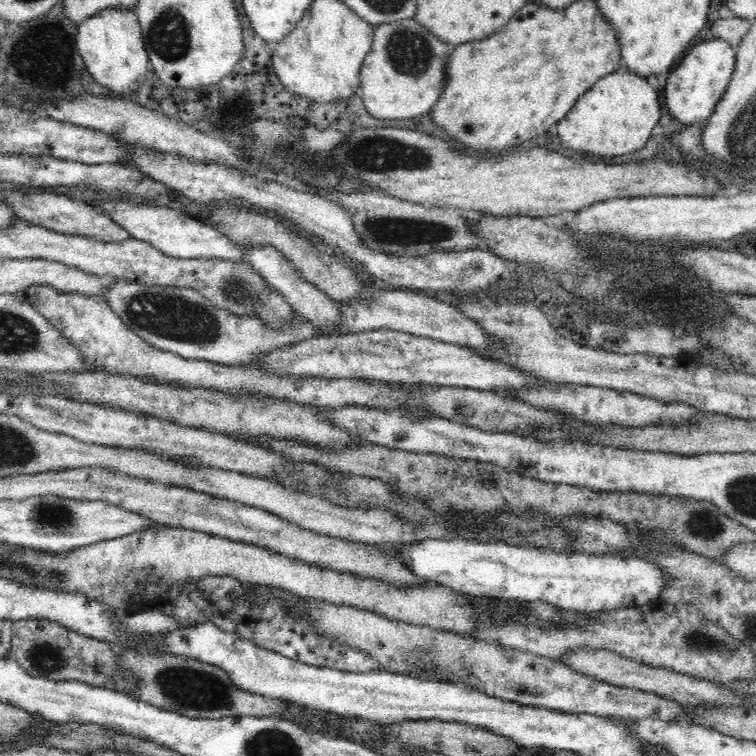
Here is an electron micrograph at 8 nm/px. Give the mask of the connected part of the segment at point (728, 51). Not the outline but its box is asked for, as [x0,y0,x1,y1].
[664,39,735,126]

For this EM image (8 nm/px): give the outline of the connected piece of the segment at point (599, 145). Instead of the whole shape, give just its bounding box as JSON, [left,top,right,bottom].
[557,73,660,158]

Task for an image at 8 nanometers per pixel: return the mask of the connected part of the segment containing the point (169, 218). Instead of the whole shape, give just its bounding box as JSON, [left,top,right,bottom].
[106,202,249,264]

